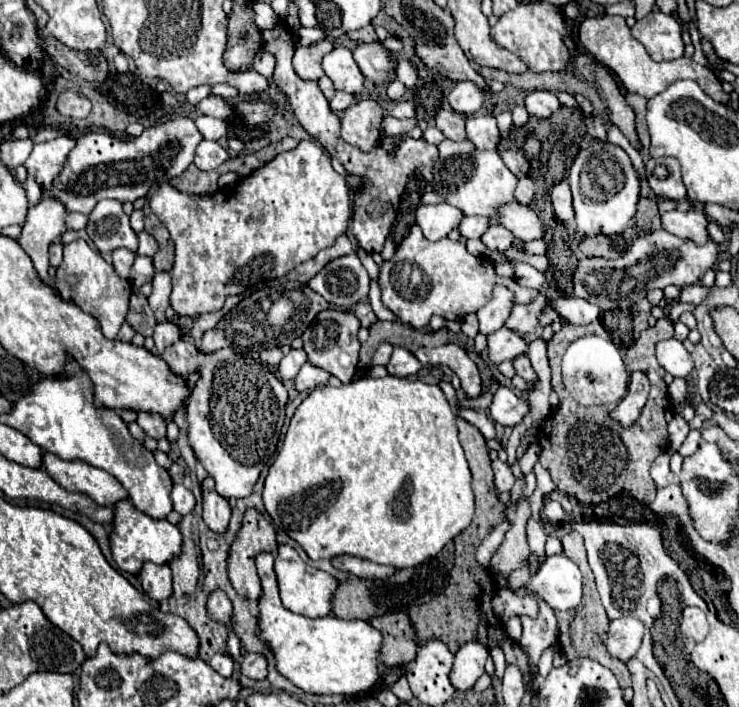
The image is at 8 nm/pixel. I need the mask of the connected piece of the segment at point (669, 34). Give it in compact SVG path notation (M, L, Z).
M652 11L650 15L636 21L632 27L634 39L638 39L654 61L672 61L684 55L684 43L680 37L682 29L678 21L662 11Z

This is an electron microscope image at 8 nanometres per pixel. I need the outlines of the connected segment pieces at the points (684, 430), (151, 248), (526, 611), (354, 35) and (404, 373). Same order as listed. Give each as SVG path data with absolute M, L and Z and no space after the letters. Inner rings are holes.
M674 415L674 419L668 423L668 433L670 433L670 441L668 441L668 455L674 455L678 449L680 449L680 445L682 445L682 441L686 439L686 435L688 435L688 423L680 417L680 415Z
M140 231L138 233L138 241L140 241L140 247L138 247L138 255L146 255L146 257L154 257L154 253L156 253L156 247L158 247L158 243L156 243L156 239L152 239L152 235L148 235L146 231Z
M500 589L498 595L492 599L492 607L502 621L508 621L512 615L530 615L538 613L538 605L532 597L518 597L514 591Z
M372 24L356 31L348 31L346 32L346 35L350 37L350 39L360 43L372 43L378 40Z
M394 347L394 353L392 353L392 359L390 363L386 365L388 373L394 375L394 377L410 377L410 375L416 375L420 371L420 361L406 349L402 347Z

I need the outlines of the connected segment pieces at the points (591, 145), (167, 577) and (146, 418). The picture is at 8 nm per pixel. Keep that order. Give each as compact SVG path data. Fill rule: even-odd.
M586 137L586 147L576 153L574 163L570 167L568 183L572 187L576 211L576 241L584 239L586 235L622 233L636 215L636 203L640 193L638 175L632 167L628 153L610 141Z
M144 563L140 569L140 581L144 593L154 601L166 601L172 593L172 571L166 563Z
M140 411L136 421L144 429L144 433L154 439L160 439L166 435L166 423L164 419L160 419L160 415L148 415L148 411Z

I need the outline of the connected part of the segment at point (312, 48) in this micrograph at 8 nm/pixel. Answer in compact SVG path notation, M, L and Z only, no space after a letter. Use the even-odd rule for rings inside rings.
M322 39L318 43L312 43L308 47L296 47L294 53L294 69L302 79L320 79L320 75L324 75L320 61L324 57L324 53L328 53L332 49L332 43L328 39Z

